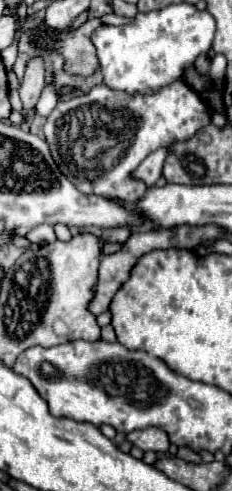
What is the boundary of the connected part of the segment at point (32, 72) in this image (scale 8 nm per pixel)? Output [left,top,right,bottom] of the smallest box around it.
[19,56,45,122]

